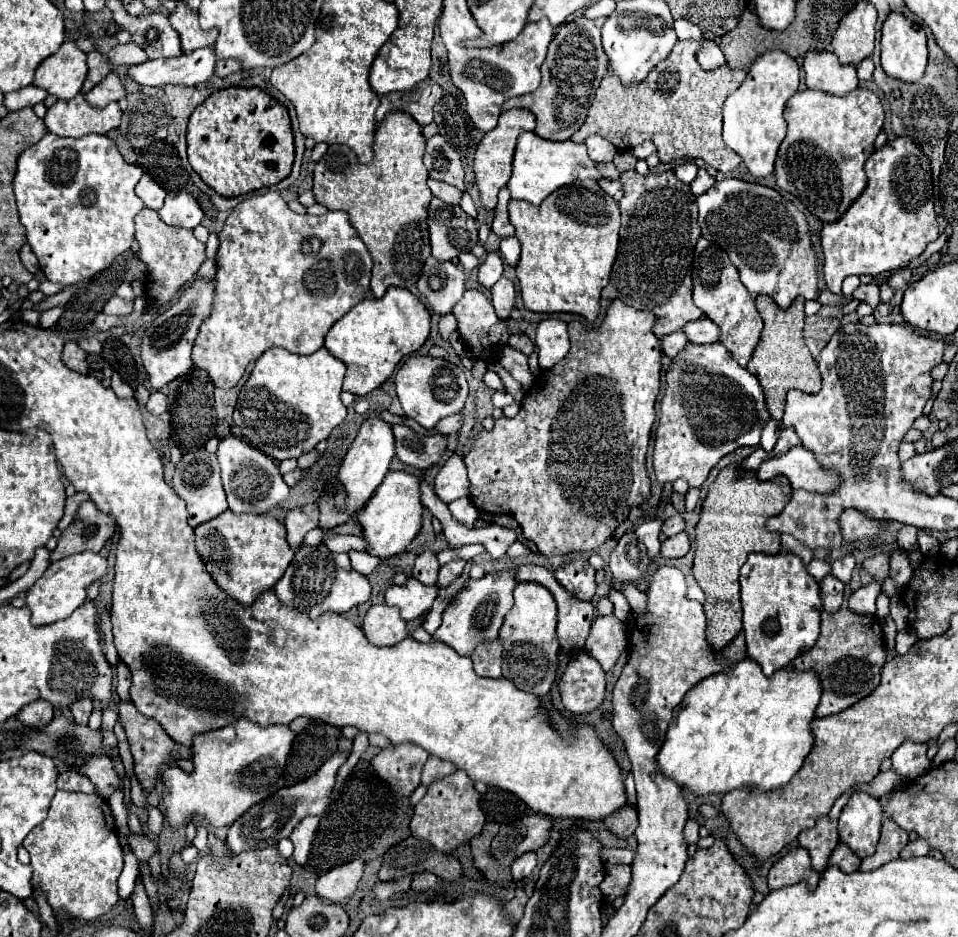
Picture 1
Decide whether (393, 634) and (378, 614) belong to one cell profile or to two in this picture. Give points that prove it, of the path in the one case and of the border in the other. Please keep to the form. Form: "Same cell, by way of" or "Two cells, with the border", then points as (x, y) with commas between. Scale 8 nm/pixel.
Same cell, by way of (374, 634)

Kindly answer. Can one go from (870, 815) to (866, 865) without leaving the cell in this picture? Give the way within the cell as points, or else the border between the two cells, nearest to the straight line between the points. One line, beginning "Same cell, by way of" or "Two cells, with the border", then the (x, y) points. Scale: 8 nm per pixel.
Two cells, with the border (862, 860), (864, 858), (870, 857), (876, 851), (877, 845), (880, 841), (880, 834), (882, 831), (882, 824), (884, 818)

